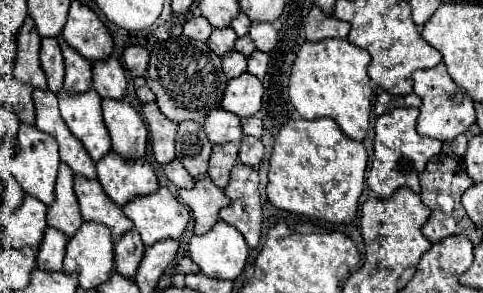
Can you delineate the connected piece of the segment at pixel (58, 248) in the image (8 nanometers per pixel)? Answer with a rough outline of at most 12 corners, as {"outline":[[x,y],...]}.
{"outline":[[46,227],[38,269],[60,271],[68,237]]}

